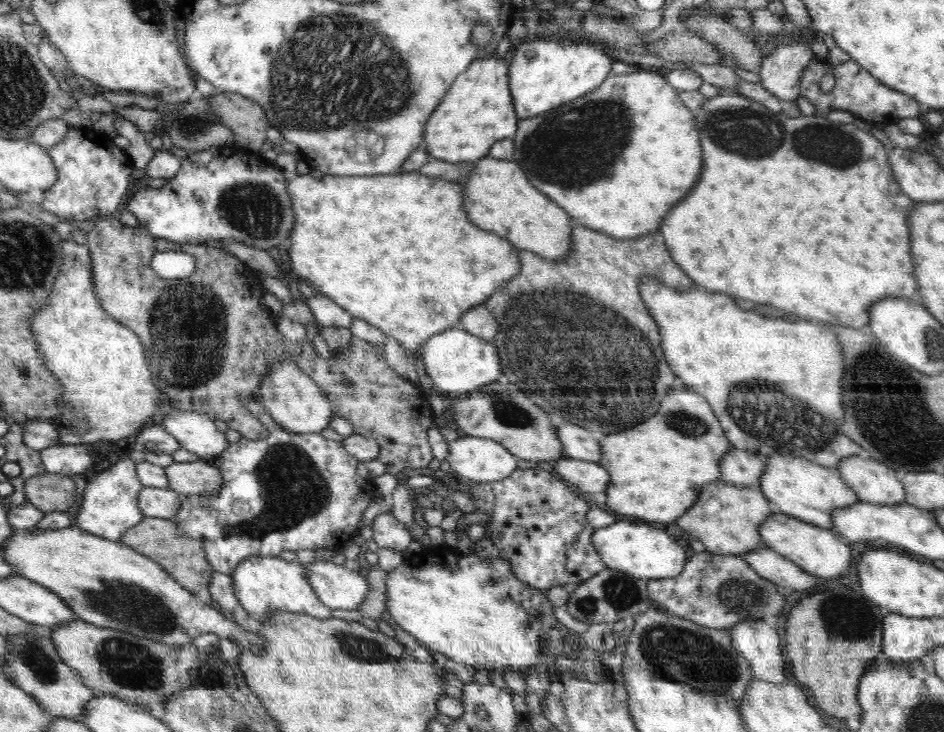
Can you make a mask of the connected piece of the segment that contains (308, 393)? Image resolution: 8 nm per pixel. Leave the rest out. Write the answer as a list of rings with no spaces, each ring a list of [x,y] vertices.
[[[287,360],[272,366],[272,370],[262,378],[254,399],[265,406],[274,422],[300,434],[319,433],[328,428],[330,420],[335,417],[326,392],[321,390],[312,377],[302,372],[297,364]]]

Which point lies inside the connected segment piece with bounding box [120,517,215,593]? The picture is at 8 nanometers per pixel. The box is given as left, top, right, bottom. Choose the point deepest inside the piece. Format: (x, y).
(185, 559)

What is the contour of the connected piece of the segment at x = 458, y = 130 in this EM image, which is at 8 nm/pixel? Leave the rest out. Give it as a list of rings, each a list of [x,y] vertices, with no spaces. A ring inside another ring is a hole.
[[[495,55],[478,58],[456,78],[442,103],[428,117],[422,147],[432,159],[444,162],[480,160],[488,156],[492,144],[515,136],[518,121],[510,91],[510,65]]]

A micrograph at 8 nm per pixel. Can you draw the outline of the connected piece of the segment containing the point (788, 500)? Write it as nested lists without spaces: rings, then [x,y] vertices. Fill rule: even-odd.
[[[774,454],[765,459],[766,468],[756,487],[760,488],[769,501],[778,504],[782,513],[790,517],[831,530],[832,512],[860,501],[856,491],[840,477],[840,471],[836,467],[824,468],[805,458],[789,454]]]

